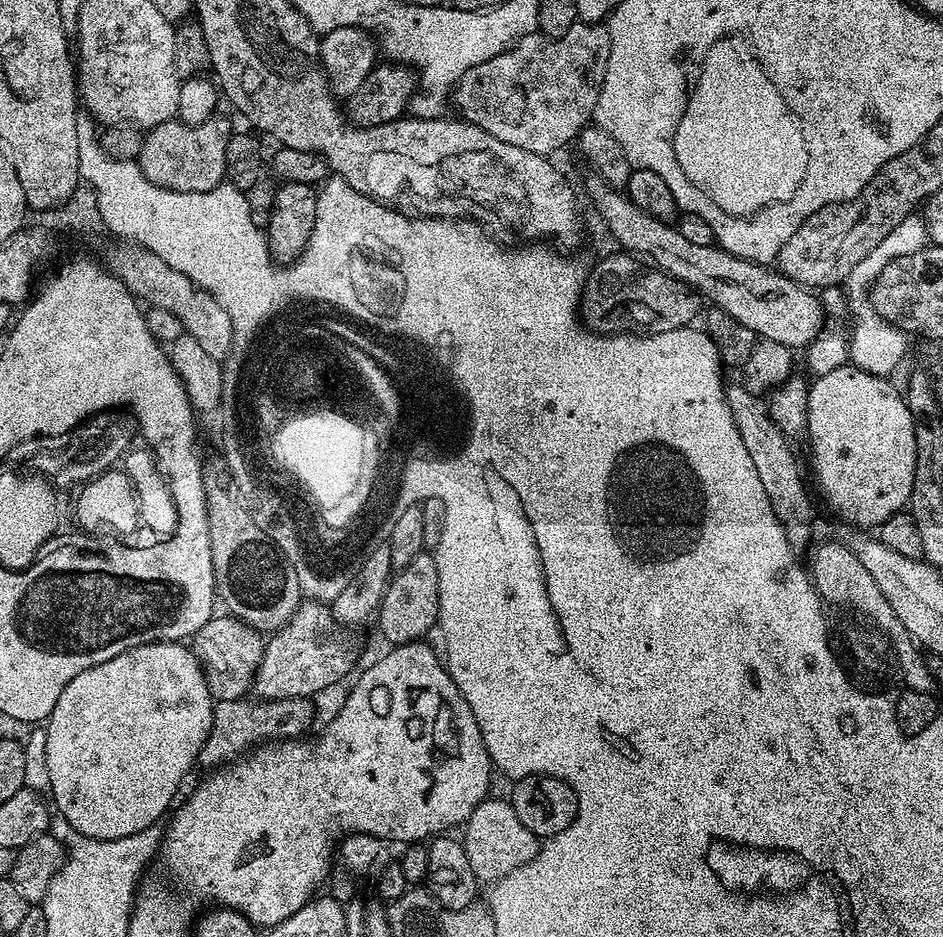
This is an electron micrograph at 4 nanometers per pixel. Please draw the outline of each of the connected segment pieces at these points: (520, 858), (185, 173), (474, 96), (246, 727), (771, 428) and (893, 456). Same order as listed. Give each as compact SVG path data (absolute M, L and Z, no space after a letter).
M489 798L470 814L468 821L462 825L462 843L466 850L466 858L470 858L470 870L474 870L477 881L495 882L518 870L526 862L536 856L538 838L526 826L522 826L518 814L514 814L511 803L507 799Z
M217 114L201 124L183 124L173 118L147 129L138 157L142 174L154 186L175 192L209 192L225 183L226 146L234 128L222 116Z
M577 22L570 26L570 30L565 36L557 36L555 38L543 35L539 31L532 32L528 36L523 36L519 42L507 48L502 54L498 54L478 66L466 70L466 74L454 88L454 104L456 100L456 108L460 111L457 113L463 119L469 120L474 126L486 130L486 134L498 138L498 142L510 142L510 146L518 146L522 150L530 150L530 154L551 157L553 155L552 152L566 147L571 140L573 143L579 137L580 131L589 127L596 110L596 99L600 93L600 84L604 81L604 71L606 70L609 50L610 38L608 37L608 25L604 22Z
M287 696L281 700L257 699L251 704L248 698L221 700L213 707L210 734L200 750L199 763L212 770L223 766L265 743L300 738L312 724L311 699L302 696Z
M729 383L724 389L724 397L730 406L734 424L742 434L746 451L754 462L754 470L758 470L758 478L762 482L762 487L766 489L766 498L770 498L770 506L784 525L784 532L793 549L800 550L800 547L812 536L812 496L804 485L800 464L787 442L789 439L772 421L772 415L768 413L765 401L757 393L744 387L743 383Z
M845 366L815 377L808 389L808 426L806 436L812 439L812 468L816 471L816 480L820 483L820 492L828 499L828 504L844 520L857 524L860 528L872 528L884 524L886 518L890 518L896 512L905 511L910 490L914 486L914 462L916 461L916 447L914 446L914 422L908 409L908 403L904 401L901 389L891 384L892 380L863 372L853 366Z

